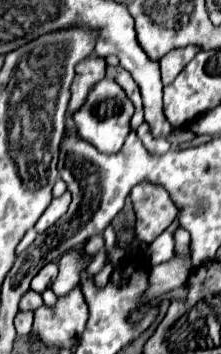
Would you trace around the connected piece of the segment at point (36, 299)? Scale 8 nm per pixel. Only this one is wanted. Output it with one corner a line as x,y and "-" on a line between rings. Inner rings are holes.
28,290
24,296
22,296
22,300
20,300
20,310
34,310
34,308
38,308
38,306
42,306
42,294
38,294
38,292
34,292
34,290

